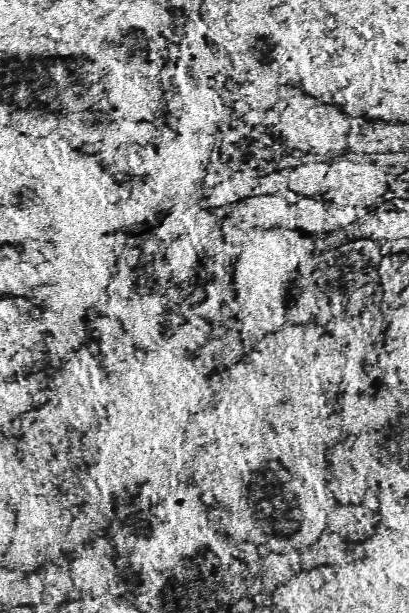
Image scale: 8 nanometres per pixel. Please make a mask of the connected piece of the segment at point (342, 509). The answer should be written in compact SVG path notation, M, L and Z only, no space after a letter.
M335 504L329 514L329 528L335 530L341 538L347 538L349 542L359 542L375 534L375 518L377 516L361 504Z

